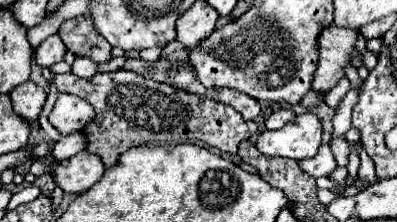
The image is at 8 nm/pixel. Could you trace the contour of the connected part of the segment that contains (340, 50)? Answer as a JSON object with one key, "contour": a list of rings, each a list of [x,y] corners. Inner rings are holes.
{"contour":[[[330,27],[320,37],[320,63],[312,83],[312,91],[326,95],[346,77],[344,69],[350,65],[350,55],[356,47],[358,33],[344,27]]]}

